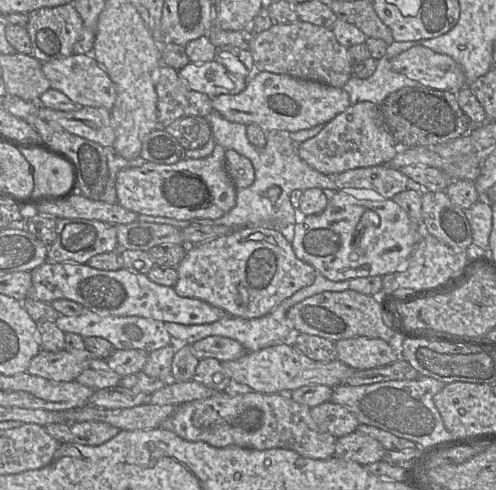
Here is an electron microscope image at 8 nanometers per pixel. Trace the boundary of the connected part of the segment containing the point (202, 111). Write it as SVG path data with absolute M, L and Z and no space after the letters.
M161 64L155 75L157 117L159 127L188 116L207 117L213 112L212 98L192 90L179 71Z

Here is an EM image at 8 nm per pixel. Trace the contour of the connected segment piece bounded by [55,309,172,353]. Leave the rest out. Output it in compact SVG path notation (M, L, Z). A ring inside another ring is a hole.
M85 309L77 316L60 314L55 324L64 333L75 333L83 338L92 336L104 338L113 345L115 350L138 349L150 353L172 343L164 322L140 316L100 316Z

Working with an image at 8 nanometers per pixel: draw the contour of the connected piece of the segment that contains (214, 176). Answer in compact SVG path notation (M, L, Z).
M216 144L212 154L201 159L184 159L174 164L146 162L140 167L125 168L115 179L117 203L139 215L159 216L177 220L216 219L229 212L236 204L236 192L225 163L226 149Z

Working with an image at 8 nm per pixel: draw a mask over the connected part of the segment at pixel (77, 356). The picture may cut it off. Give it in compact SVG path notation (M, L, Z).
M85 349L82 351L50 352L41 351L32 358L28 373L58 382L75 381L88 367L96 364L96 360Z

